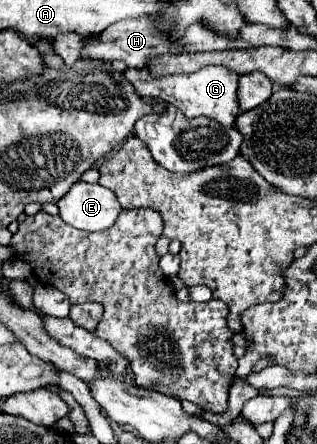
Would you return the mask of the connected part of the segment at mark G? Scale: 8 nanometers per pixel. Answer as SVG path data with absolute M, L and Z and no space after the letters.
M208 65L194 73L178 73L178 75L166 75L166 77L152 77L148 69L128 69L126 77L128 81L132 81L138 93L142 93L144 97L160 97L166 103L184 111L186 117L206 115L220 121L226 127L232 127L240 113L238 97L236 97L238 73L232 73L230 69L224 69L220 65Z

